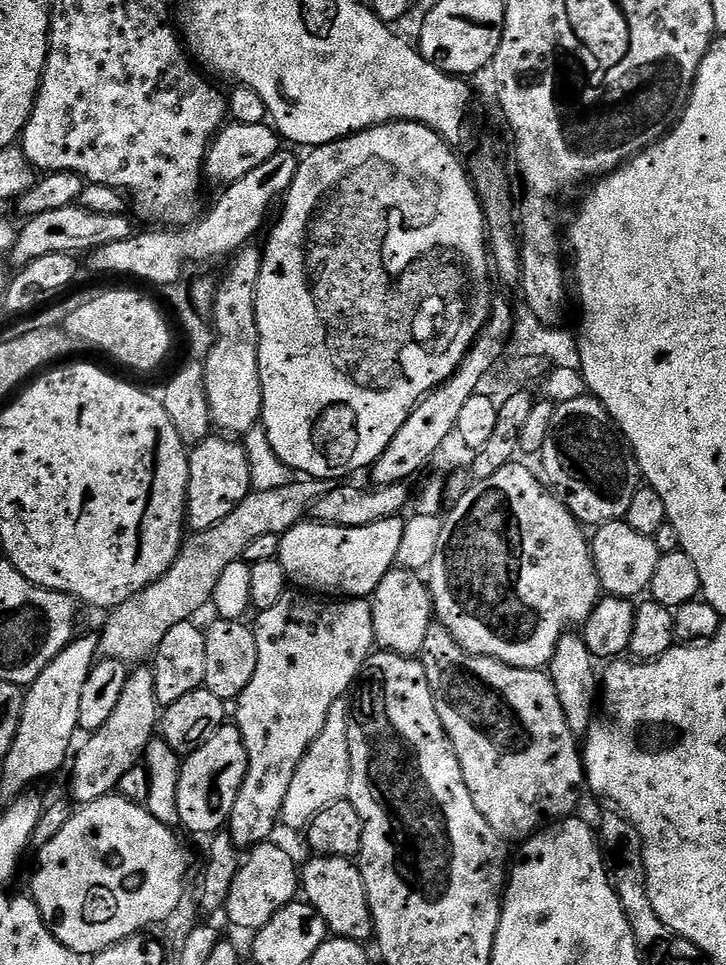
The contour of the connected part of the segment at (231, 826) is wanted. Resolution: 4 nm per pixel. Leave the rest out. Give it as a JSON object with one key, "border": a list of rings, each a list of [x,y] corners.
{"border":[[[296,590],[285,594],[278,606],[270,606],[270,610],[255,617],[258,666],[254,670],[250,686],[242,690],[240,699],[234,704],[234,708],[237,708],[234,723],[248,750],[248,773],[226,825],[228,835],[241,850],[251,849],[273,839],[272,831],[276,824],[278,828],[281,823],[286,794],[290,794],[290,784],[294,782],[294,774],[302,758],[318,734],[322,734],[330,710],[343,701],[340,699],[347,694],[348,687],[351,684],[353,687],[359,681],[360,672],[374,651],[376,635],[371,603],[364,598],[340,598],[335,601],[337,604],[327,604],[326,601],[328,600]]]}

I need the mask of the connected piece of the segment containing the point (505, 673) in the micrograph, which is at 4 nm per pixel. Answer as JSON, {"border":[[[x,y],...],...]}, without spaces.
{"border":[[[439,622],[433,623],[432,628],[426,634],[422,659],[430,686],[433,692],[436,693],[436,705],[438,706],[438,714],[442,718],[442,726],[454,746],[456,757],[462,766],[462,774],[466,786],[470,790],[470,798],[474,798],[474,806],[478,806],[478,814],[482,814],[482,818],[486,818],[486,822],[490,822],[492,829],[498,835],[503,836],[505,841],[513,842],[512,840],[517,840],[517,842],[523,842],[541,826],[571,817],[575,813],[572,811],[580,804],[580,795],[586,792],[584,761],[581,749],[578,747],[578,738],[572,733],[566,722],[562,702],[558,702],[558,690],[554,686],[551,675],[544,670],[515,668],[489,656],[470,654],[466,650],[462,650],[462,646],[458,646],[458,642],[454,642],[452,635]]]}

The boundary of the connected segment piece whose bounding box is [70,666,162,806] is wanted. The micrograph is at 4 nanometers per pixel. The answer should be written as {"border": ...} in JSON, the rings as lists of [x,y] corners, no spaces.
{"border":[[[148,666],[137,667],[129,675],[126,690],[122,690],[122,698],[118,698],[118,706],[114,714],[110,714],[106,726],[102,726],[102,730],[91,733],[85,739],[88,741],[81,746],[80,753],[78,753],[79,748],[75,753],[70,764],[73,796],[71,799],[77,805],[83,806],[103,796],[113,795],[119,789],[116,787],[123,782],[124,775],[135,764],[141,763],[149,742],[157,735],[161,716],[162,709],[154,694],[152,669]]]}

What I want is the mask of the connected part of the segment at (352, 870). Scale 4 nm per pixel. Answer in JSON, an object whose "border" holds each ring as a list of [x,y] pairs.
{"border":[[[317,856],[302,868],[302,892],[307,903],[314,906],[328,922],[329,933],[347,940],[368,942],[373,939],[372,915],[366,898],[366,882],[360,873],[359,863],[347,856]]]}

